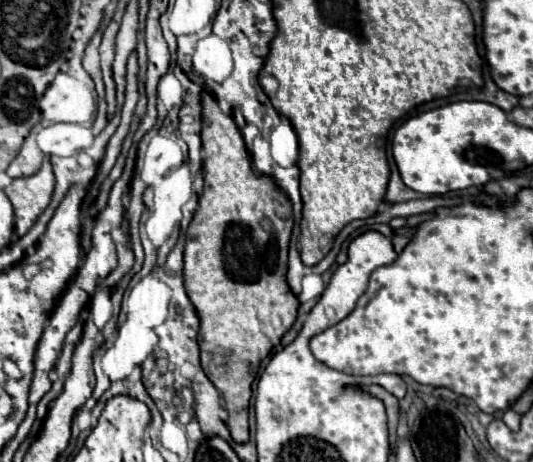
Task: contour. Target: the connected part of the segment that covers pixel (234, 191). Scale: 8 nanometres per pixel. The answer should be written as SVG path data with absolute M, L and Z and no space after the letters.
M203 94L203 132L201 132L201 142L203 142L203 152L205 152L205 186L203 186L203 192L201 192L201 198L199 198L199 206L195 210L195 216L187 228L187 242L185 242L185 254L183 254L183 282L185 282L185 290L187 290L187 296L189 300L193 302L195 306L195 312L199 316L199 336L197 336L197 342L199 342L199 350L201 350L201 368L205 372L205 376L213 382L213 386L223 394L225 398L225 410L229 412L229 420L227 420L227 428L231 432L231 438L239 444L245 444L249 440L249 422L247 422L247 410L249 410L249 398L251 398L251 384L257 376L257 370L259 370L259 364L265 356L269 356L271 348L279 344L279 340L283 338L283 334L293 326L295 318L297 318L297 308L299 308L299 300L297 296L289 290L287 286L287 280L285 280L285 274L287 274L287 248L289 248L289 238L291 238L291 228L293 228L293 210L291 210L291 204L289 200L283 196L283 192L275 186L275 182L267 176L259 176L255 174L253 166L251 166L251 160L249 160L249 154L247 154L247 148L245 148L245 142L243 142L243 136L233 120L233 116L225 116L217 104L217 100L211 96L211 94Z

